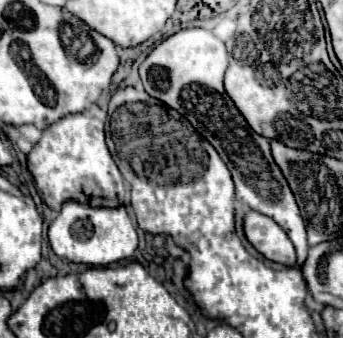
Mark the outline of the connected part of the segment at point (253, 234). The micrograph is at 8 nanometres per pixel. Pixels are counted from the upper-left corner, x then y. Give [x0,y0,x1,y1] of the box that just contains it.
[244,210,296,266]

